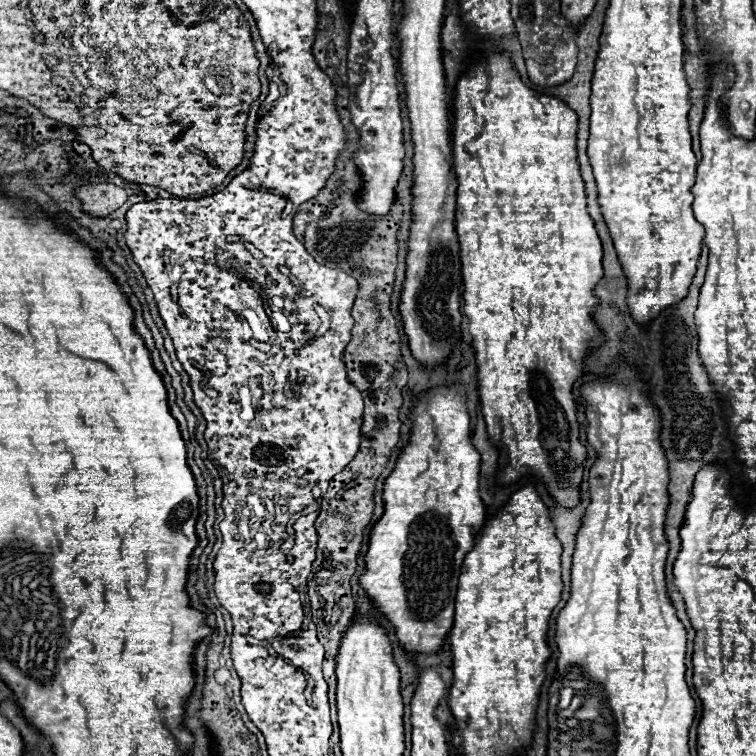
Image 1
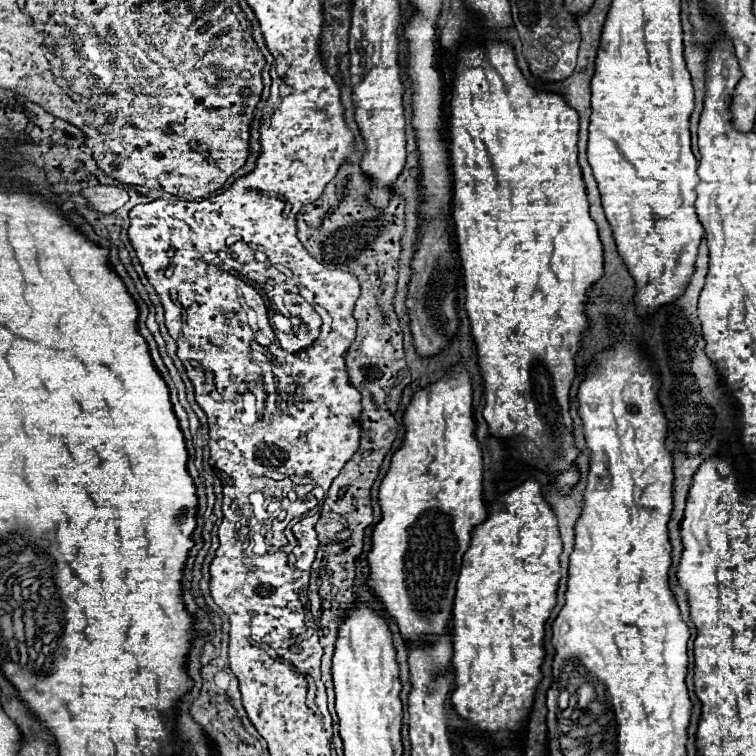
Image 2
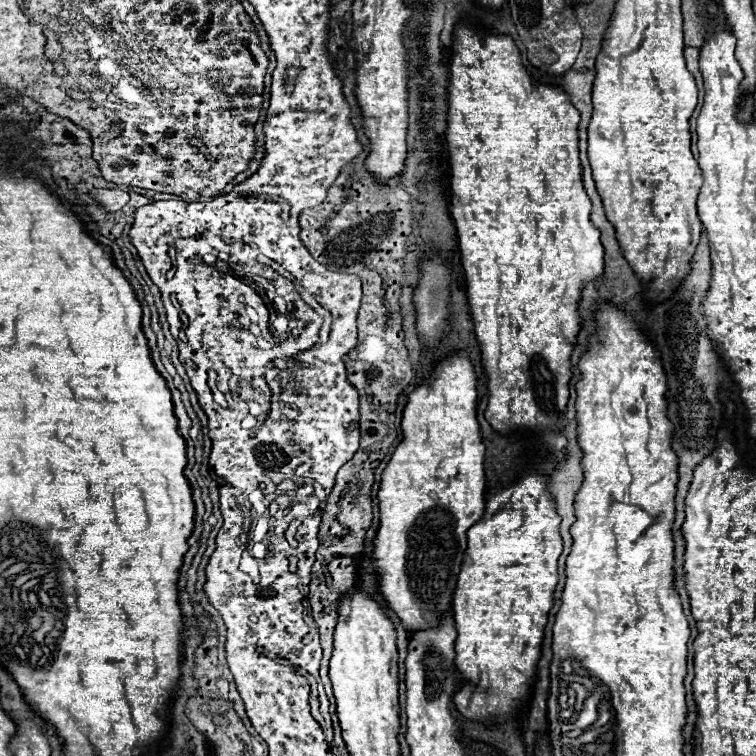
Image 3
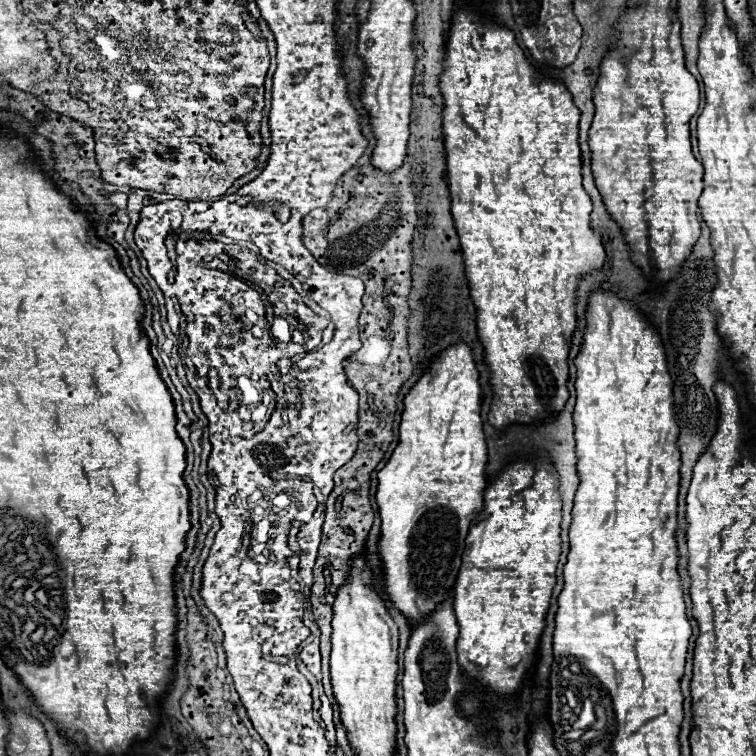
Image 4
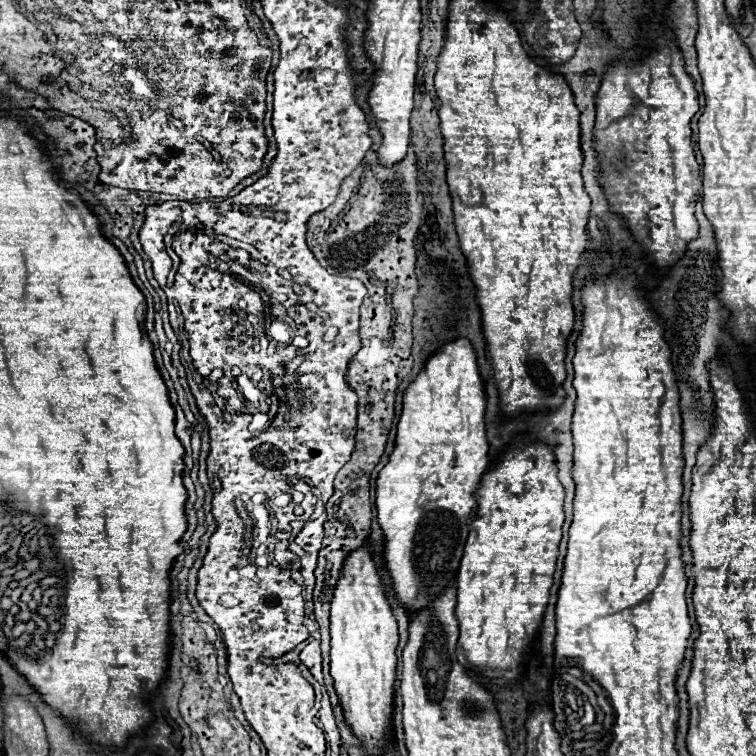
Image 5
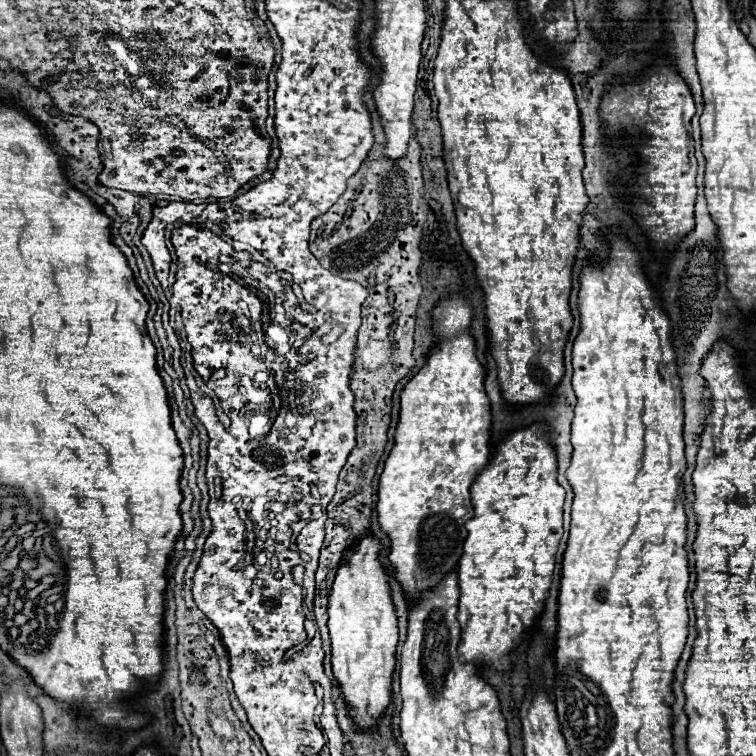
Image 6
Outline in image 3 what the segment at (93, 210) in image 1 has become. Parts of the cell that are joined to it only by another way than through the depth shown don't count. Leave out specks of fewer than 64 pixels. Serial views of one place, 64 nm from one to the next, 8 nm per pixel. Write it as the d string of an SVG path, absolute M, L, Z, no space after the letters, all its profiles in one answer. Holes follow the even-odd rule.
M96 188L90 192L90 196L106 210L106 212L118 212L128 202L128 192L124 190L108 190L108 188Z

